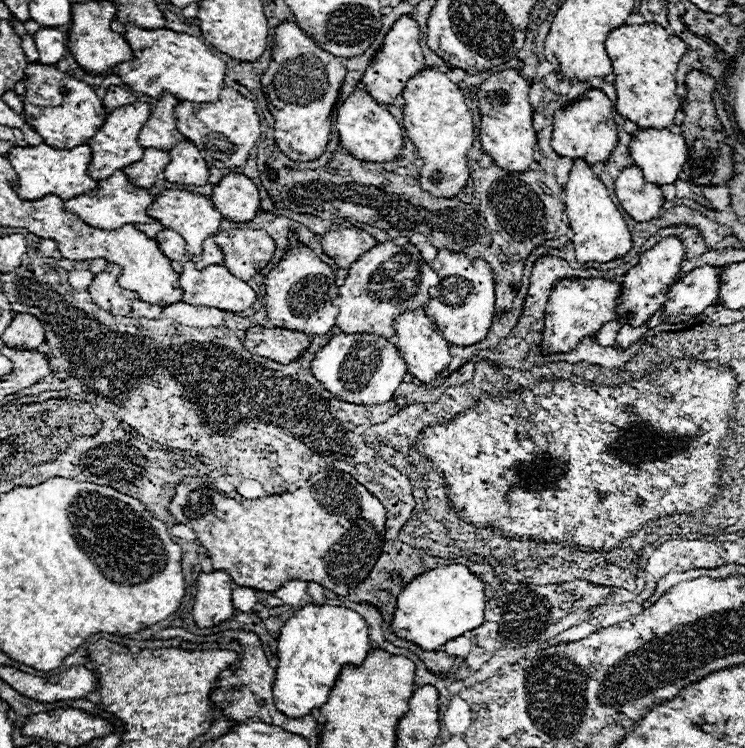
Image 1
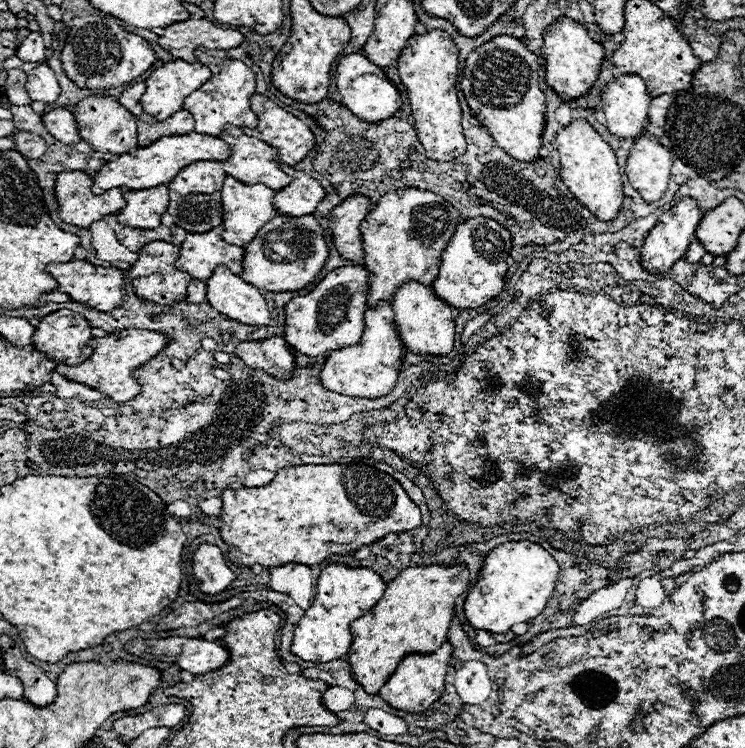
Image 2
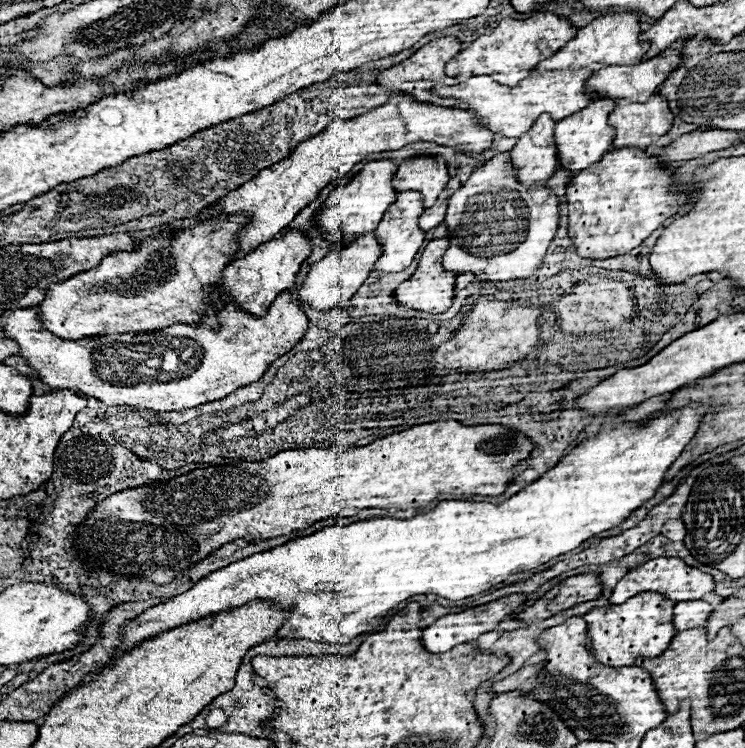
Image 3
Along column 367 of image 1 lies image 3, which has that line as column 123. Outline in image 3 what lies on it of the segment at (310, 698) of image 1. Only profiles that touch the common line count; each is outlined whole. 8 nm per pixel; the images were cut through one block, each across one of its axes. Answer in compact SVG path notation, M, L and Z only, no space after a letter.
M690 404L690 408L680 408L678 412L658 416L644 424L624 422L618 426L614 426L616 416L604 416L600 434L578 444L568 456L564 456L554 468L550 468L550 472L546 472L534 484L526 486L522 492L514 494L502 504L444 500L438 502L438 506L430 512L418 514L410 520L384 516L360 520L354 524L326 526L310 536L296 538L278 548L232 562L222 570L210 572L194 588L182 592L180 596L154 608L148 608L140 616L128 620L122 626L120 644L100 670L114 664L126 652L140 646L144 640L156 638L166 630L184 626L200 618L230 612L258 598L272 600L276 606L290 612L286 622L280 626L276 638L348 644L356 636L370 632L370 624L378 626L380 618L388 612L388 608L398 606L410 596L436 594L448 600L464 600L468 596L480 594L490 586L504 582L510 574L532 570L560 554L578 548L594 534L620 526L630 516L630 512L640 508L656 494L662 484L664 472L682 454L684 446L694 436L702 414L706 412L708 408L704 404Z

